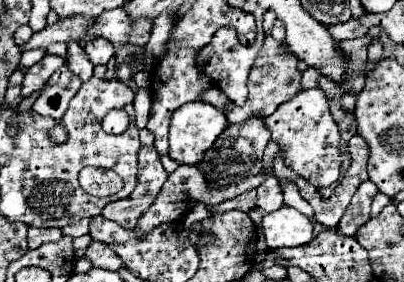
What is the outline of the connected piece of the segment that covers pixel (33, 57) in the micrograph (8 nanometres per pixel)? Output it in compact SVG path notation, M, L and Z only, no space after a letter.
M35 48L35 50L27 50L27 52L23 52L23 58L21 58L19 68L29 68L29 66L37 64L45 54L47 54L47 48Z

